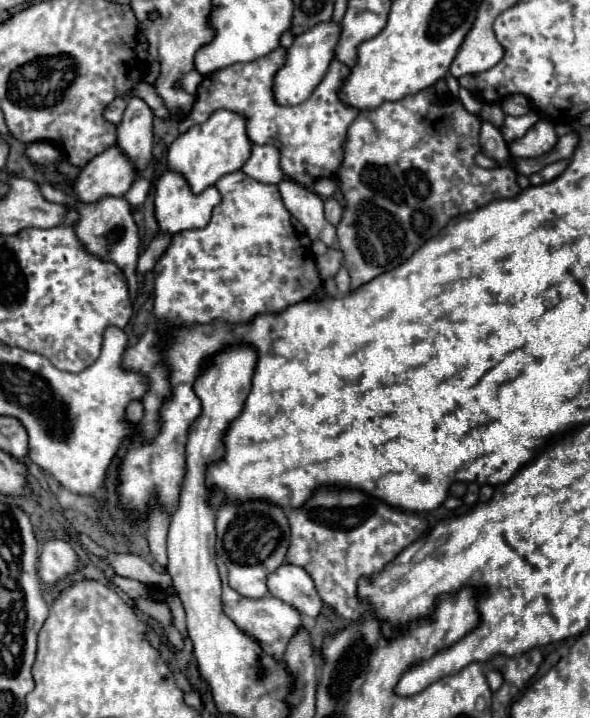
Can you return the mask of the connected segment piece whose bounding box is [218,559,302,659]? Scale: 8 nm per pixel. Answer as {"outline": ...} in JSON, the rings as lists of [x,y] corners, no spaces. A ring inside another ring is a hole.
{"outline":[[[218,559],[218,571],[220,571],[220,577],[222,577],[222,603],[224,603],[226,615],[236,623],[236,627],[242,633],[246,633],[252,639],[256,639],[268,651],[268,655],[274,655],[276,659],[282,659],[290,637],[302,625],[300,613],[292,605],[288,605],[288,603],[284,603],[284,601],[280,601],[280,599],[272,597],[272,595],[266,595],[262,599],[246,599],[246,597],[238,595],[228,585],[228,569],[226,569],[226,565],[220,559]]]}

